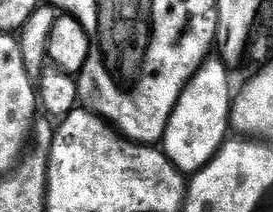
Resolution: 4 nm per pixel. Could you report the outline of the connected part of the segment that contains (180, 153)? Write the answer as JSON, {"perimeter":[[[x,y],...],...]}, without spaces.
{"perimeter":[[[222,58],[205,59],[194,77],[182,89],[174,105],[174,113],[170,113],[170,121],[166,125],[162,140],[162,150],[179,171],[201,171],[220,152],[220,146],[229,138],[234,87],[232,91],[232,79],[228,76],[228,71],[229,64]]]}

